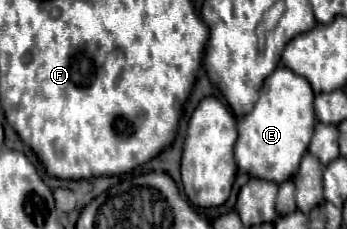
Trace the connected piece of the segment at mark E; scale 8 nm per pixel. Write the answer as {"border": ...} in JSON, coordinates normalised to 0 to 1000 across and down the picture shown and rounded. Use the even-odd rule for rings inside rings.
{"border":[[[801,293],[767,336],[732,476],[686,520],[686,616],[674,633],[686,738],[709,747],[720,773],[755,773],[790,799],[841,782],[888,659],[905,546],[905,397],[893,389],[893,362],[853,319],[836,319],[836,301]]]}

